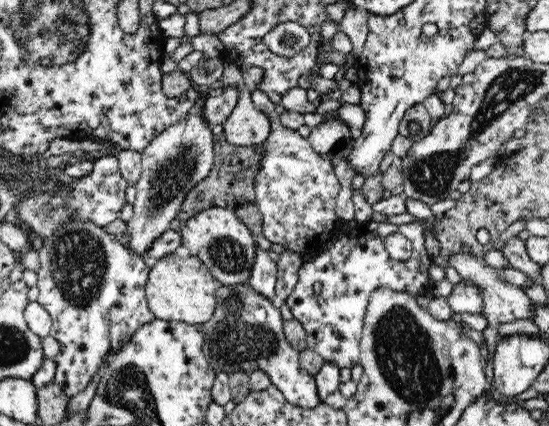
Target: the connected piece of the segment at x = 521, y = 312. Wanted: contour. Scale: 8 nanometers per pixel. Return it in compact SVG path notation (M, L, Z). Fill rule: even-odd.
M454 253L449 255L442 254L448 260L447 265L455 268L457 273L461 275L461 280L473 282L482 291L484 300L483 316L487 319L486 327L481 331L484 338L484 345L490 351L494 351L496 343L498 342L499 326L506 322L513 322L513 320L533 320L533 311L531 311L531 299L525 295L522 287L509 284L503 280L500 269L487 265L484 258L477 258L467 253Z

